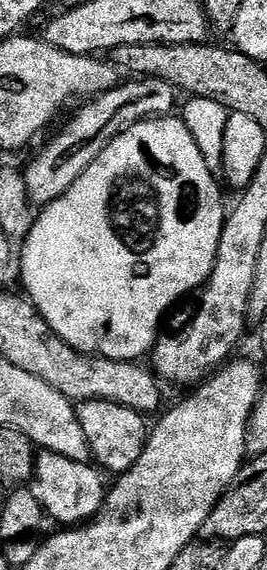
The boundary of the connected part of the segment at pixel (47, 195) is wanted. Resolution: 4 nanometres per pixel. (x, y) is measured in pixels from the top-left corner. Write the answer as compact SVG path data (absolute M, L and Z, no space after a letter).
M123 85L110 89L96 97L91 97L70 120L70 122L56 135L40 152L40 154L31 162L30 166L25 167L24 175L29 201L39 207L47 207L55 203L60 196L58 193L58 184L56 178L56 166L60 160L66 157L72 150L96 139L111 124L112 120L119 114L122 108L122 100L128 100L136 96L136 90L130 86Z

